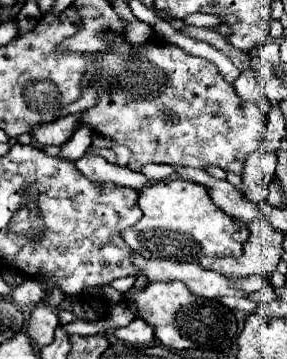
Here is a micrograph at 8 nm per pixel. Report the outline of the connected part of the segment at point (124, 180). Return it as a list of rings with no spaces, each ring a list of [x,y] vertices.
[[[83,154],[75,166],[79,168],[79,172],[83,172],[85,176],[89,176],[91,180],[97,182],[107,182],[107,184],[119,184],[125,188],[135,188],[141,190],[143,186],[149,184],[149,178],[141,172],[133,172],[129,168],[123,166],[115,166],[109,164],[105,158],[95,156],[95,154]]]

